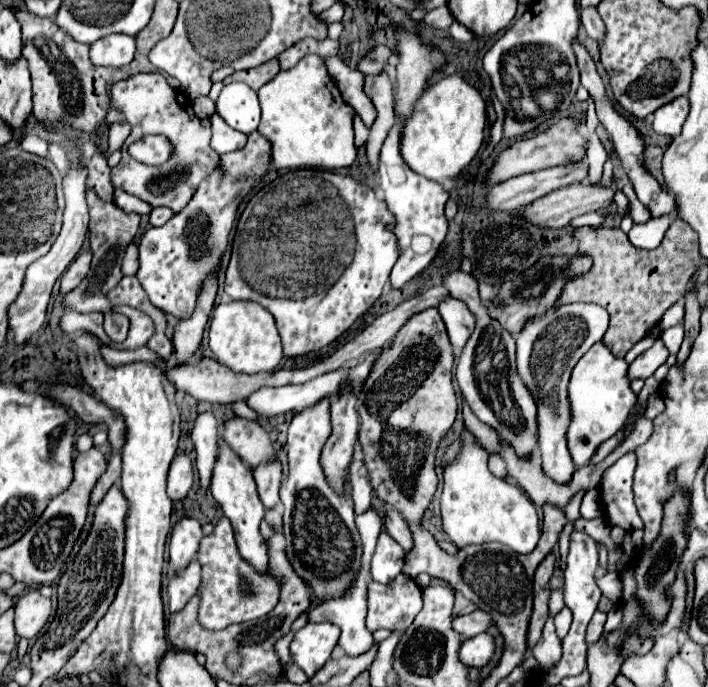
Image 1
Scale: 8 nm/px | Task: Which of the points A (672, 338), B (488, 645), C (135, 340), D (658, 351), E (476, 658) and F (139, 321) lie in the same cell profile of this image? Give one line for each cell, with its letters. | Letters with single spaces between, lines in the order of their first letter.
A
B E
C F
D

